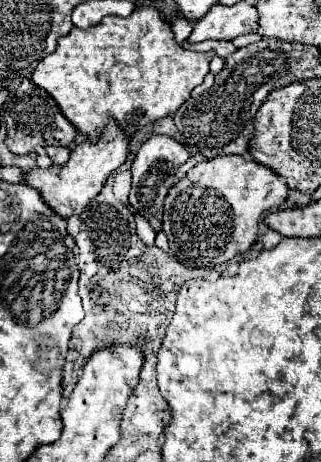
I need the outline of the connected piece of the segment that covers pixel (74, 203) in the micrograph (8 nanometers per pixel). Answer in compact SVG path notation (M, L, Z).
M111 121L111 133L107 133L103 139L99 141L83 141L79 143L73 151L71 157L65 165L51 165L49 169L31 169L27 173L27 183L31 187L35 187L37 191L41 191L45 203L57 211L61 217L71 217L71 215L81 215L85 211L85 207L89 205L89 201L93 197L99 195L99 191L103 189L107 177L125 163L127 153L129 153L129 143L131 137L115 123Z

